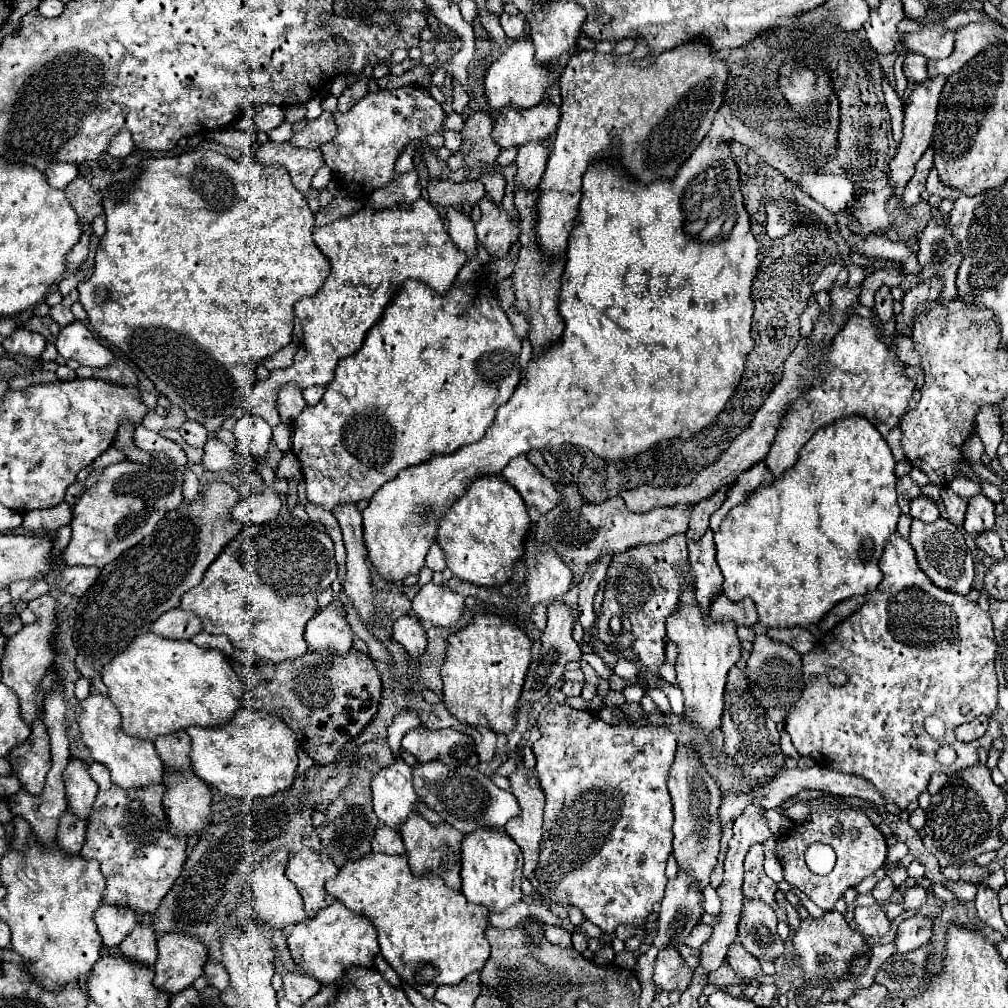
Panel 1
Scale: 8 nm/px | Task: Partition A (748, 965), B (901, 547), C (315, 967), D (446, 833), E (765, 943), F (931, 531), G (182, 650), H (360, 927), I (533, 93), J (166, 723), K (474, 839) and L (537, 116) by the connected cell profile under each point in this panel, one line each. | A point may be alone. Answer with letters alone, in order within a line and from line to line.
A
B
C H
D
E
F
G J
I
K
L

